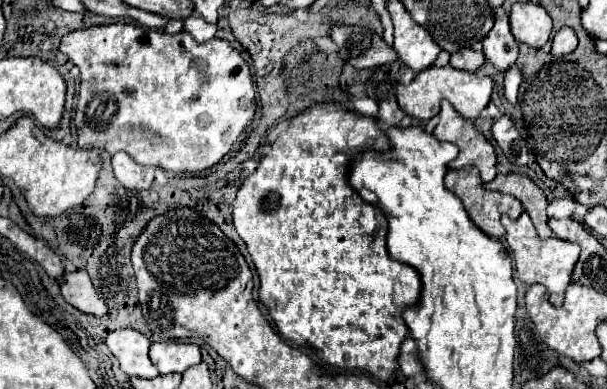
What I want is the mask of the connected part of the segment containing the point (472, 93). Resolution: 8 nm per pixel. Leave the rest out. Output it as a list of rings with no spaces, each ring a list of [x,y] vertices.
[[[447,65],[447,67],[427,67],[425,71],[419,71],[417,77],[409,85],[395,87],[395,97],[397,97],[399,107],[407,115],[421,119],[421,121],[427,121],[439,113],[441,99],[447,99],[457,109],[459,115],[473,121],[487,107],[487,103],[491,99],[491,91],[493,91],[491,77],[483,77],[483,75],[469,73],[469,71],[459,71],[459,69],[453,69]]]

